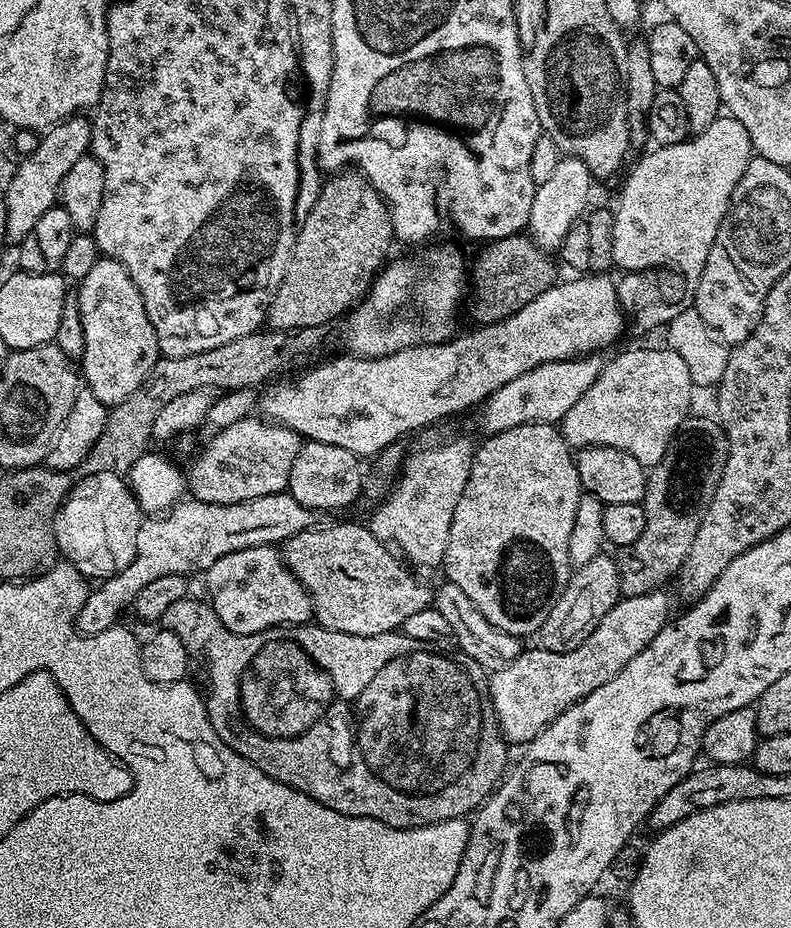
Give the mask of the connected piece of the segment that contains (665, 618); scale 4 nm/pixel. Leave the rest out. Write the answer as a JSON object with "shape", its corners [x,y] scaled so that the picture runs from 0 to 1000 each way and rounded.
{"shape":[[[839,636],[790,642],[761,666],[761,670],[724,703],[697,703],[681,696],[659,702],[650,713],[635,718],[621,725],[617,734],[617,749],[627,776],[632,779],[632,790],[643,803],[666,803],[700,774],[709,772],[717,763],[726,761],[741,748],[766,739],[796,709],[804,708],[839,678],[847,667],[845,657],[850,647]]]}

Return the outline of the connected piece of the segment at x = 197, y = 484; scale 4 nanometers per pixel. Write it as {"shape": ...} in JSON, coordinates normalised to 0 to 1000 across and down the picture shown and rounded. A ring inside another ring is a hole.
{"shape":[[[315,446],[267,468],[263,480],[235,504],[235,526],[247,538],[267,543],[300,543],[363,527],[367,502],[372,502],[382,477],[373,463]]]}

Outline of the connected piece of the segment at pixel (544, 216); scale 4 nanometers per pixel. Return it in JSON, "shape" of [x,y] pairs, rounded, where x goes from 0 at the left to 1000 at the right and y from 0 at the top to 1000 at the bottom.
{"shape":[[[726,168],[708,170],[708,173],[694,183],[693,191],[679,197],[665,250],[680,266],[689,269],[707,268],[716,252],[740,232],[745,223],[743,210],[748,207],[748,198],[751,192],[746,183]]]}

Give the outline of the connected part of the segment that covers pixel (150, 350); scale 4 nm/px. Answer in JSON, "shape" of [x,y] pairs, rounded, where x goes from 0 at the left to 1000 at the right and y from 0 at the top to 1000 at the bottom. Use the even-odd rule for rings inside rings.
{"shape":[[[128,278],[119,282],[114,295],[100,302],[99,310],[101,315],[95,320],[104,338],[104,360],[109,360],[106,383],[99,389],[105,413],[124,433],[138,438],[153,435],[180,416],[185,403],[202,387],[200,360],[190,351],[174,308],[169,308],[159,287],[147,280]]]}

